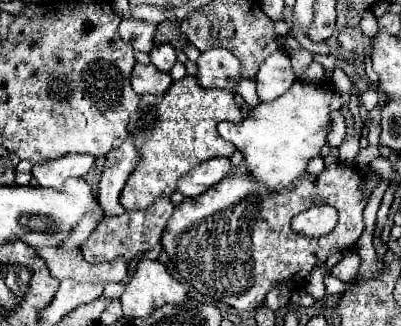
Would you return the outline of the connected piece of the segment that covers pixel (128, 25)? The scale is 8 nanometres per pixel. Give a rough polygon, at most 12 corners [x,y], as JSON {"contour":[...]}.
{"contour":[[122,20],[120,38],[134,50],[150,52],[154,24]]}

